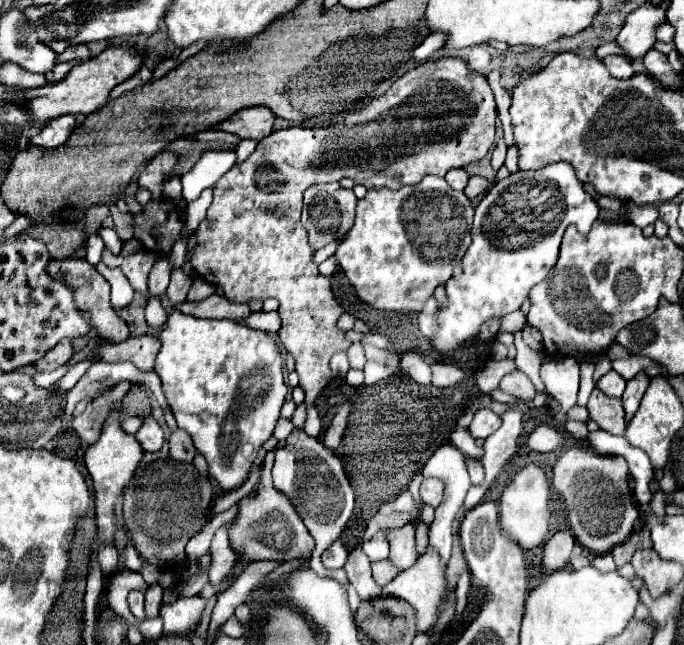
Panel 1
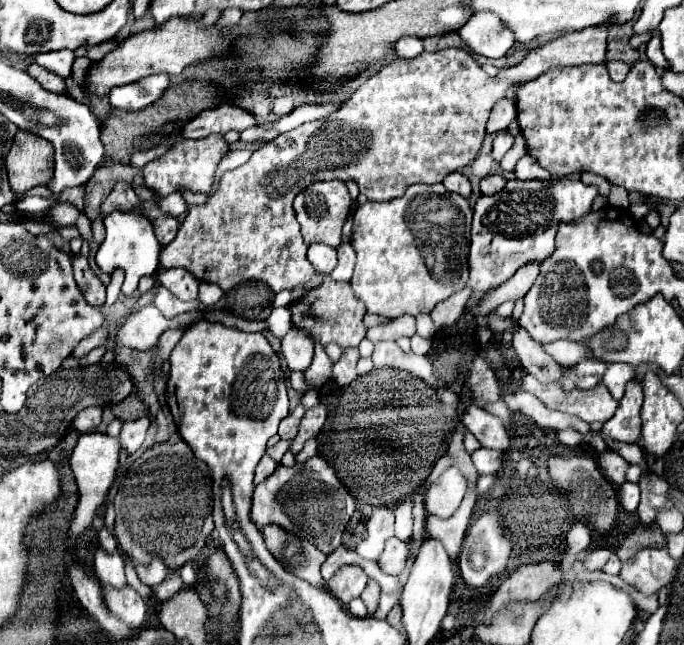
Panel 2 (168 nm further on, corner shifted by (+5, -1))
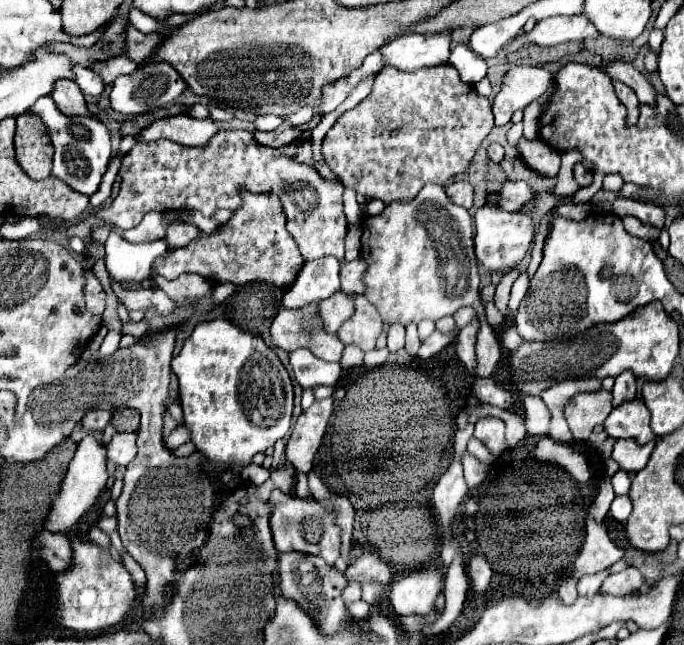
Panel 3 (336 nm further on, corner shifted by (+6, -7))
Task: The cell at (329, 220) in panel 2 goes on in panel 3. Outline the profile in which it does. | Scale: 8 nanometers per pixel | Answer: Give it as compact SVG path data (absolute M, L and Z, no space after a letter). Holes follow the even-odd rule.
M220 130L206 146L182 146L170 140L138 142L122 160L120 168L122 186L114 202L86 216L80 224L64 230L68 238L84 238L92 226L106 220L120 230L136 228L142 216L150 210L166 212L180 208L200 210L212 216L218 208L234 210L240 206L238 188L246 186L250 192L272 192L280 198L286 212L286 228L300 246L304 260L316 260L324 254L344 258L346 216L342 212L344 186L334 180L322 178L314 168L296 164L288 156L278 154L274 148L258 144L246 130Z

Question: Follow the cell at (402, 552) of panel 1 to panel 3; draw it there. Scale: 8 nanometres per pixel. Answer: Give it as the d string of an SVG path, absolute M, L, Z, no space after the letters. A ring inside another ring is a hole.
M366 552L366 554L362 554L346 570L346 578L348 580L378 580L378 582L390 584L392 576L394 576L394 572L392 572L390 564L386 564L378 556L378 552Z

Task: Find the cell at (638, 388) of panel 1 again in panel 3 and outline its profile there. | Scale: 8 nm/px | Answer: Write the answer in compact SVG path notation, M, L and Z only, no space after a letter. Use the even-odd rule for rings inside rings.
M640 398L616 406L606 418L604 430L614 438L636 438L638 444L654 440L650 430L650 412Z

